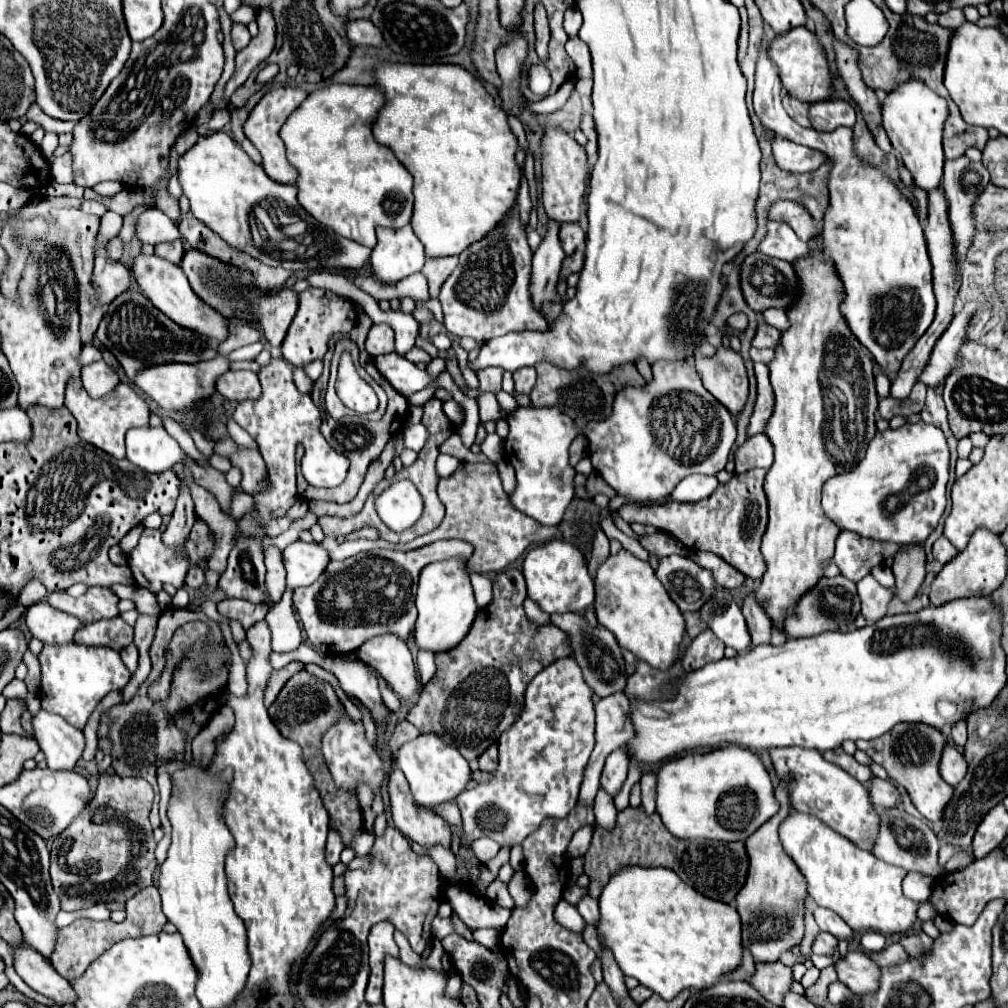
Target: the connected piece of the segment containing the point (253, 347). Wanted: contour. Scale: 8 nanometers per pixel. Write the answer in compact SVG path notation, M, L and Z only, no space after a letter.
M251 343L245 347L239 347L231 353L231 357L221 357L217 355L211 361L199 361L199 363L169 363L169 365L155 365L151 369L143 369L135 377L135 385L145 391L159 407L171 409L171 411L187 411L201 399L209 397L215 391L215 381L221 373L229 369L229 361L239 361L239 359L249 359L253 361L261 353L263 345L261 343Z

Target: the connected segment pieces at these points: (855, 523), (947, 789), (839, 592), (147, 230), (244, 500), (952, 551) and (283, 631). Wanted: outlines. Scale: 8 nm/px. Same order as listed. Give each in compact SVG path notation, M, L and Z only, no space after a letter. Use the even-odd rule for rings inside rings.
M919 421L915 425L903 425L895 431L893 429L887 429L883 433L877 431L873 441L869 443L867 455L859 461L859 465L853 471L831 477L823 485L823 511L843 531L853 531L859 533L861 537L893 541L897 545L923 543L933 533L937 521L945 511L947 479L949 479L949 447L941 429Z
M901 723L901 725L895 725L889 733L885 733L877 741L855 741L855 745L857 749L865 751L875 763L879 763L887 771L891 781L907 789L913 805L925 819L941 821L945 805L953 797L953 787L947 785L939 775L941 753L947 745L947 737L939 729L933 729L931 725ZM897 739L899 739L899 753L897 753Z
M841 575L823 577L809 593L805 593L799 599L795 611L785 619L783 633L789 637L813 637L813 635L825 633L825 631L847 631L847 627L855 621L855 617L859 613L859 603L857 603L857 611L855 611L853 599L859 599L853 581L847 581Z
M149 207L137 223L137 237L141 239L141 243L149 243L149 245L157 245L163 241L175 241L175 239L183 239L177 223L171 221L165 213L161 213L157 207Z
M237 491L235 497L233 497L233 503L231 503L231 515L233 515L235 519L241 519L243 513L253 511L253 509L255 509L255 501L253 501L253 497L249 497L247 493Z
M939 537L939 539L933 543L933 557L935 557L937 561L941 561L943 565L949 563L955 555L957 555L957 549L949 543L949 539Z
M286 587L277 607L271 609L267 615L269 627L273 631L273 651L287 653L295 651L301 643L301 629L293 611L293 589Z

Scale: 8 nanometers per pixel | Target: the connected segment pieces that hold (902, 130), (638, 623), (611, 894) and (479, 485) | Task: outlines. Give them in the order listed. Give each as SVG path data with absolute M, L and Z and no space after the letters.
M913 77L901 83L897 89L891 89L883 101L883 127L889 135L889 141L895 147L895 151L899 151L915 183L925 191L935 189L943 177L945 155L943 155L941 135L947 115L949 115L947 101L937 93L933 93L925 83Z
M627 551L611 555L597 569L595 613L599 625L609 629L617 637L617 643L631 651L639 661L661 671L669 669L677 661L679 645L685 635L685 621L647 561L641 561Z
M625 867L615 873L599 897L599 909L599 941L613 951L615 961L625 975L635 977L663 999L673 999L683 989L709 989L721 979L721 975L735 971L741 963L741 921L735 907L703 897L665 867Z
M461 463L455 473L445 479L439 479L437 491L441 503L447 507L445 521L431 533L425 533L423 537L413 539L411 543L391 545L391 549L411 551L439 539L463 539L475 547L467 562L467 571L469 574L485 575L493 571L503 571L511 563L517 563L531 545L545 543L557 535L557 527L545 527L529 515L513 509L513 503L503 491L499 471L493 463Z

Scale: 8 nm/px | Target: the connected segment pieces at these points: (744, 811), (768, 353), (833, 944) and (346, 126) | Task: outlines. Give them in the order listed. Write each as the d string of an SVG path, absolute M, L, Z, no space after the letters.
M729 745L711 753L689 753L685 757L667 761L657 773L657 813L663 825L677 839L713 839L713 841L745 841L755 833L765 821L769 821L777 811L779 803L773 795L773 785L769 773L765 771L761 759L749 749Z
M751 347L751 359L753 361L761 361L761 363L771 363L771 359L775 357L775 351L773 349L755 349Z
M819 933L819 937L815 939L815 945L813 945L813 953L817 955L833 955L835 949L837 949L837 939L829 933Z
M329 85L329 87L323 87L323 89L317 89L313 91L297 111L293 111L289 115L289 119L285 121L285 125L281 127L281 139L287 147L287 159L289 163L299 171L299 179L297 179L297 187L299 187L299 203L305 207L307 213L311 213L319 223L331 227L337 235L343 235L343 237L349 237L365 247L375 247L375 227L377 225L383 225L383 227L391 227L391 229L401 229L405 227L409 221L411 221L411 213L413 213L413 177L409 175L409 171L397 161L395 153L389 151L389 147L381 147L375 137L373 137L373 123L377 119L377 113L381 111L381 107L385 105L385 95L381 89L377 87L361 87L361 85Z

